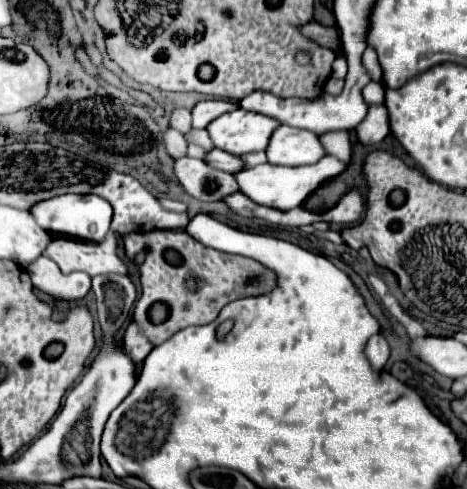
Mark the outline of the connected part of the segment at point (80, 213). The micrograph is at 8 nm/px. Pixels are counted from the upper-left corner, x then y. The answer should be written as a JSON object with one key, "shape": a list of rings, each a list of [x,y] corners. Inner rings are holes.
{"shape":[[[69,193],[69,195],[57,195],[51,199],[39,201],[29,209],[29,213],[35,217],[39,227],[43,227],[45,231],[51,231],[55,235],[69,235],[69,237],[101,243],[105,235],[109,233],[113,207],[109,205],[109,201],[105,201],[99,195],[71,195]]]}

